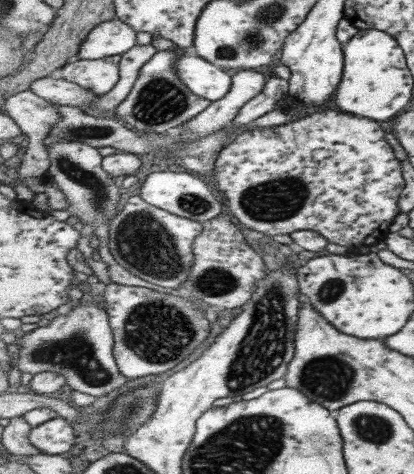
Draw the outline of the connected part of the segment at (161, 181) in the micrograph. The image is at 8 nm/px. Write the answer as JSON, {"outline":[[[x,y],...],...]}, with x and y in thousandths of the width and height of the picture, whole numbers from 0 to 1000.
{"outline":[[[370,363],[348,380],[341,397],[341,416],[360,430],[413,445],[440,460],[457,460],[471,468],[500,470],[505,464],[527,460],[539,447],[539,435],[529,416],[514,409],[505,388],[466,365],[457,363]]]}

